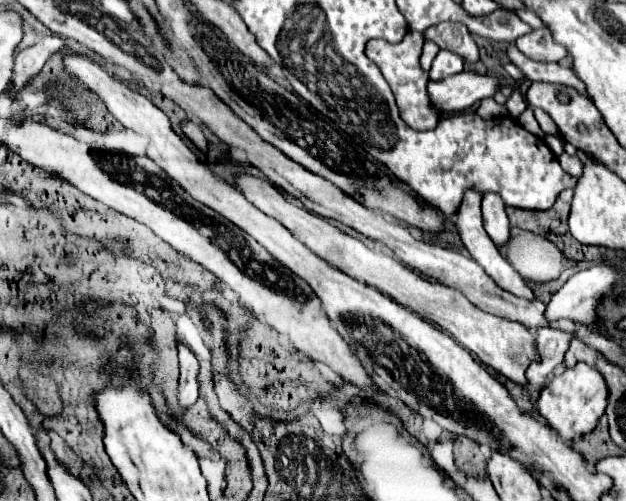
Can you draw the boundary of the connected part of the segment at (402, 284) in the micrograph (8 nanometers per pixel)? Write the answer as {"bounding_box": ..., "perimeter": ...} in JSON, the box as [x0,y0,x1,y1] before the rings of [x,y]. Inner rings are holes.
{"bounding_box":[232,173,536,385],"perimeter":[[[242,173],[242,175],[236,175],[232,179],[232,183],[236,185],[236,189],[240,189],[240,193],[244,193],[244,197],[254,207],[258,207],[268,217],[280,221],[286,229],[292,231],[292,235],[296,239],[300,239],[300,243],[304,243],[308,249],[312,249],[312,253],[316,253],[330,265],[338,267],[340,271],[348,273],[356,281],[380,289],[382,293],[386,293],[394,301],[398,301],[400,305],[416,311],[426,321],[448,331],[452,335],[452,339],[458,341],[470,353],[474,353],[480,359],[480,363],[490,365],[492,369],[496,369],[498,373],[502,373],[504,377],[508,377],[520,385],[526,383],[524,373],[526,373],[528,365],[532,363],[532,357],[536,357],[534,337],[530,335],[530,331],[526,327],[522,327],[516,321],[508,321],[506,317],[496,317],[496,315],[484,313],[482,309],[476,309],[476,305],[472,305],[460,291],[454,291],[446,285],[430,283],[422,275],[416,275],[414,271],[410,271],[398,259],[392,259],[388,255],[368,249],[360,239],[354,239],[354,237],[342,233],[338,227],[330,225],[326,219],[316,217],[316,215],[308,213],[306,209],[300,209],[300,207],[292,205],[290,201],[286,201],[278,193],[278,189],[266,179],[258,179],[258,177]]]}

